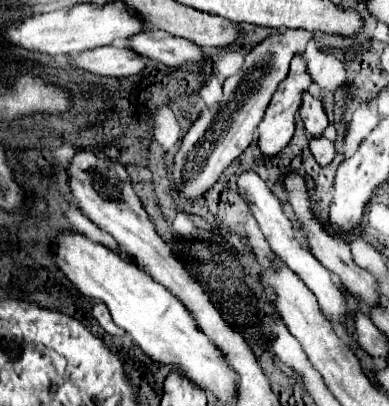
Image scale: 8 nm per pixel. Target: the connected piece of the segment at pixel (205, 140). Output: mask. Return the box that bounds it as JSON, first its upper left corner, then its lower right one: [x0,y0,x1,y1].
[172,30,312,200]

